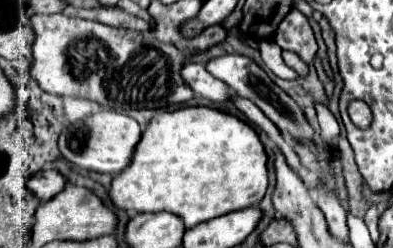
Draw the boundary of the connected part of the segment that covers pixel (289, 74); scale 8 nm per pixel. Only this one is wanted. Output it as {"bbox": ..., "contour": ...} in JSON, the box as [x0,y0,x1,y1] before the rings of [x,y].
{"bbox":[259,39,297,79],"contour":[[[263,39],[261,45],[259,45],[259,51],[261,51],[261,59],[263,63],[281,79],[297,79],[297,73],[285,65],[283,57],[281,57],[281,47],[271,41],[271,39]]]}

